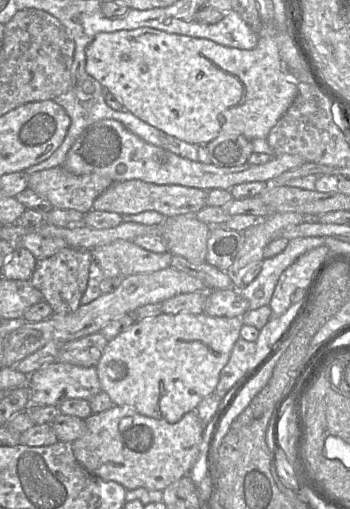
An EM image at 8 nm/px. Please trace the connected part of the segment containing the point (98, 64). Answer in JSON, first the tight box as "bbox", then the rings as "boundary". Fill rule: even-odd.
{"bbox":[85,23,298,145],"boundary":[[[263,23],[258,33],[258,44],[251,50],[226,47],[205,38],[195,38],[186,35],[167,33],[154,28],[141,27],[135,30],[99,32],[86,47],[85,55],[86,72],[117,98],[125,109],[123,111],[132,113],[140,120],[168,135],[195,145],[206,145],[216,137],[224,134],[243,135],[250,141],[257,138],[266,139],[270,130],[286,113],[298,94],[297,86],[289,82],[286,78],[286,67],[282,63],[276,43],[276,29],[272,25],[264,25]]]}

